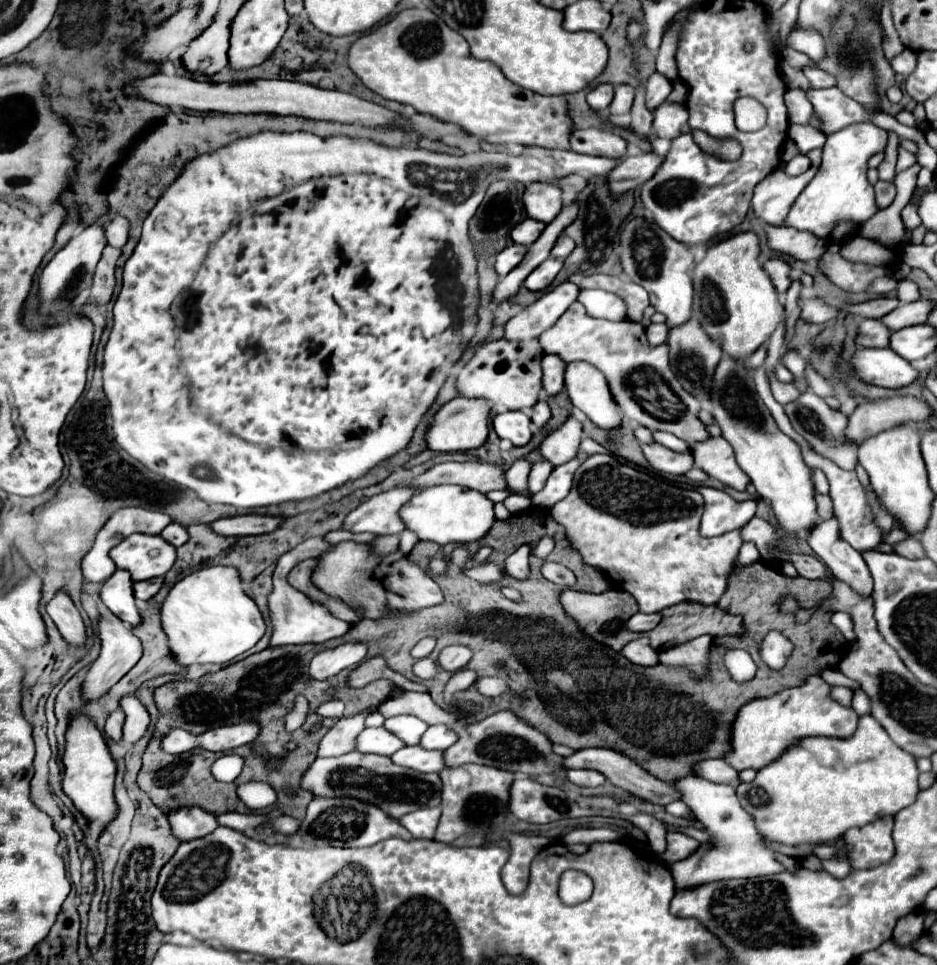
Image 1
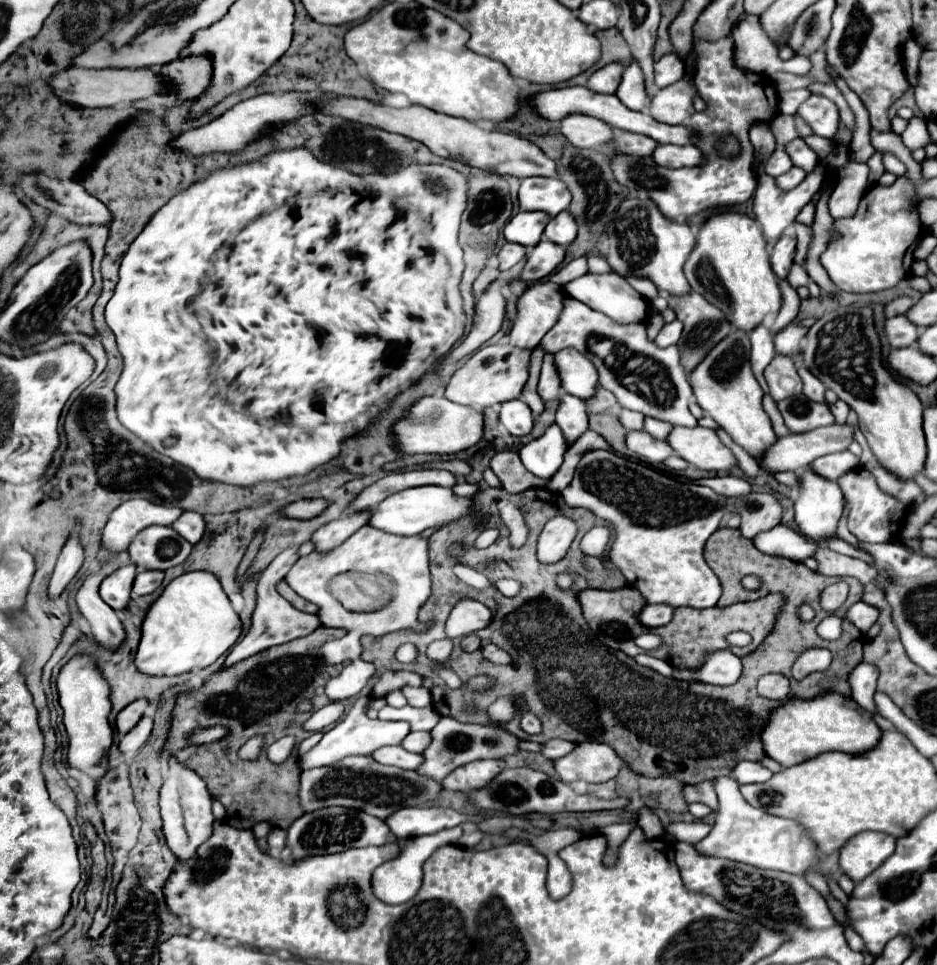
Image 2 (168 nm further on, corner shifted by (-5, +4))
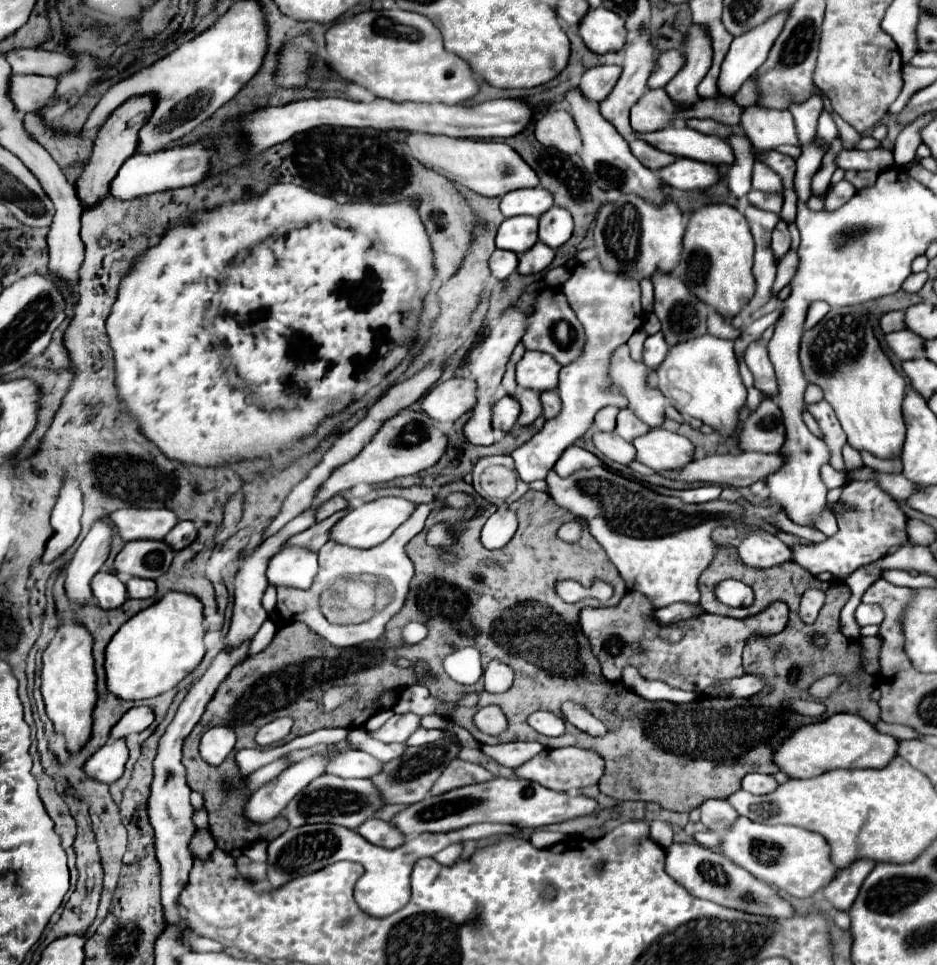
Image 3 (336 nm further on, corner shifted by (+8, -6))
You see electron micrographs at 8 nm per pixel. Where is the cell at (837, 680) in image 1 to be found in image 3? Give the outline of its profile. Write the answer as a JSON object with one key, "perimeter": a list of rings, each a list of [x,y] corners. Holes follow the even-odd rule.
{"perimeter":[[[877,721],[877,723],[873,723],[875,725],[875,729],[879,731],[879,733],[885,733],[885,735],[891,735],[891,737],[895,737],[895,739],[915,739],[915,737],[919,737],[919,733],[915,733],[915,731],[911,731],[911,727],[905,727],[905,725],[891,725],[891,723],[885,723],[885,721]]]}

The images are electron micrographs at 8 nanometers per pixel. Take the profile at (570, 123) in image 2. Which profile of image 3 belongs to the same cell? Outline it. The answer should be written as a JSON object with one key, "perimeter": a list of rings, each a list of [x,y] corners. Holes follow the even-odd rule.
{"perimeter":[[[565,109],[541,113],[535,121],[535,135],[545,147],[555,147],[567,155],[575,155],[581,149],[581,135],[577,131],[575,119]]]}

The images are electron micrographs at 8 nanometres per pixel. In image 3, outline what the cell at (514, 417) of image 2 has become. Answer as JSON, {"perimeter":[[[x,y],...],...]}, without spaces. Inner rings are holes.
{"perimeter":[[[503,397],[493,405],[493,429],[509,433],[519,417],[519,403],[515,397]]]}

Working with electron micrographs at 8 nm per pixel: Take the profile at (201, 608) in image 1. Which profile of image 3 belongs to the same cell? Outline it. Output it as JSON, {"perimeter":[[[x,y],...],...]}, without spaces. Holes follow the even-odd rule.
{"perimeter":[[[169,591],[157,603],[133,615],[107,647],[107,687],[121,699],[151,699],[183,681],[205,655],[205,615],[195,595]]]}

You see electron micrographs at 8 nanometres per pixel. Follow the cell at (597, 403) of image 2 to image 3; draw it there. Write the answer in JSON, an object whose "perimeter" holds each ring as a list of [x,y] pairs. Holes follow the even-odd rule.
{"perimeter":[[[597,259],[589,263],[579,263],[571,271],[571,277],[561,287],[561,291],[567,297],[567,303],[575,311],[577,319],[583,323],[589,341],[585,345],[581,359],[561,369],[561,383],[557,387],[557,393],[563,401],[563,411],[557,415],[557,419],[547,421],[543,429],[537,435],[533,435],[531,441],[527,441],[525,445],[517,447],[511,453],[511,457],[515,459],[515,471],[525,483],[545,479],[547,473],[553,469],[555,461],[561,457],[561,453],[593,425],[597,411],[601,411],[607,405],[619,409],[625,407],[625,399],[621,399],[621,395],[617,395],[617,391],[609,387],[607,363],[609,363],[609,355],[619,345],[627,343],[629,337],[637,329],[641,329],[645,319],[639,303],[639,283],[635,279],[625,279],[621,275],[601,271]]]}

